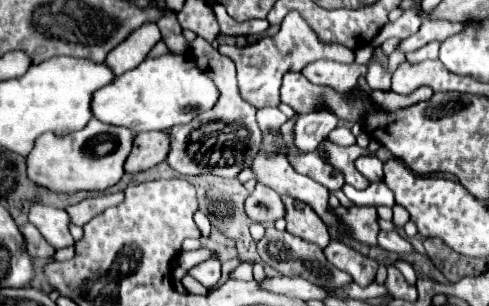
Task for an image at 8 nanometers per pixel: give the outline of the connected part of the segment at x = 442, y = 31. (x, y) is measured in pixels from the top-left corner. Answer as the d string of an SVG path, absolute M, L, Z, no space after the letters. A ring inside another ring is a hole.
M426 18L426 20L422 22L420 30L418 30L414 36L402 40L400 50L402 50L402 52L418 50L418 48L422 48L422 46L428 44L428 42L434 42L434 40L440 40L440 42L442 42L442 40L446 40L446 38L462 32L462 30L464 30L464 26L462 26L460 22L456 24L456 22L438 20L438 18Z

